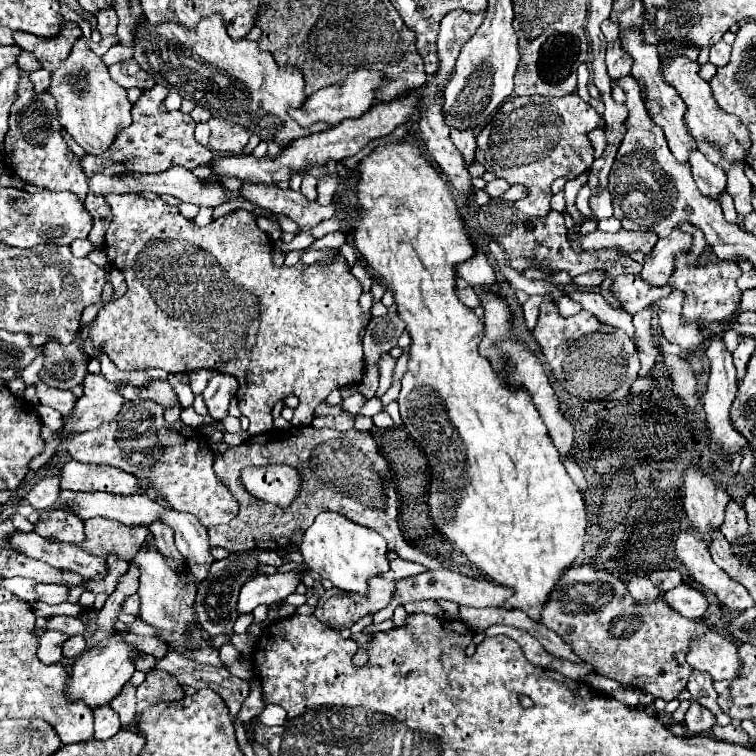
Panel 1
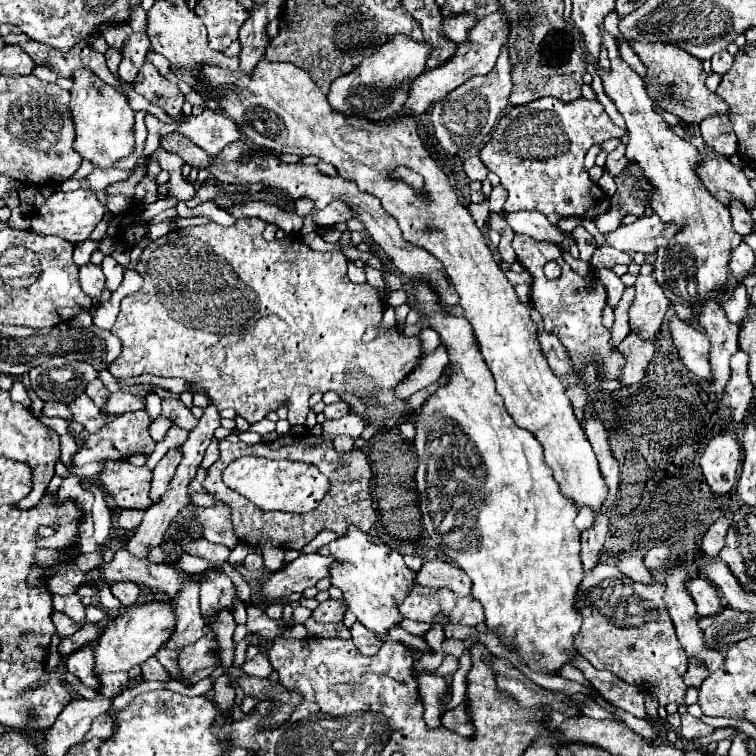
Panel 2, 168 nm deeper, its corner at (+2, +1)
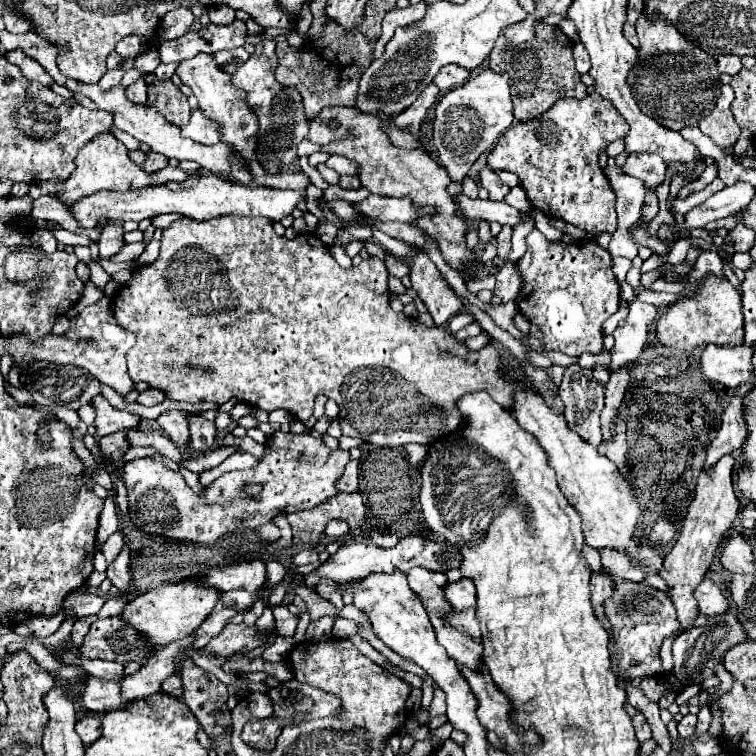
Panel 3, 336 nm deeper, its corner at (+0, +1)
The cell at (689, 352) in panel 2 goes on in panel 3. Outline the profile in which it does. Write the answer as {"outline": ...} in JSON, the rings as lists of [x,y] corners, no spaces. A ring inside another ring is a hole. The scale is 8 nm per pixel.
{"outline":[[[707,344],[701,352],[701,372],[715,384],[735,388],[751,382],[751,354],[753,346],[723,348]]]}

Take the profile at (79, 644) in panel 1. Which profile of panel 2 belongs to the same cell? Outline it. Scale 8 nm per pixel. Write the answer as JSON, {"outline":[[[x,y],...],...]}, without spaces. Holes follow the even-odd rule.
{"outline":[[[83,646],[81,650],[67,656],[65,666],[71,674],[75,674],[81,680],[83,686],[93,690],[101,688],[101,680],[97,678],[97,674],[93,674],[93,646]]]}

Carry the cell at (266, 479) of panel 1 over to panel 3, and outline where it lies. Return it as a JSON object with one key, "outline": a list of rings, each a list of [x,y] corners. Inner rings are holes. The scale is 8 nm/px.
{"outline":[[[277,430],[273,436],[269,436],[269,450],[271,452],[265,454],[255,468],[241,470],[241,472],[227,472],[227,474],[219,476],[213,484],[209,484],[203,490],[203,496],[197,496],[185,484],[185,480],[179,472],[173,472],[159,462],[153,462],[149,458],[135,458],[131,462],[125,462],[125,466],[121,468],[121,478],[123,478],[127,494],[129,494],[129,510],[141,520],[141,530],[145,530],[149,534],[163,534],[163,536],[175,538],[175,540],[193,540],[197,544],[213,544],[219,536],[233,532],[235,528],[245,528],[245,526],[257,528],[257,526],[277,518],[279,514],[313,510],[313,508],[325,504],[329,498],[333,498],[339,492],[337,480],[343,476],[343,468],[351,460],[349,452],[345,452],[341,448],[333,450],[329,456],[327,446],[323,446],[321,440],[311,444],[309,436],[305,440],[291,440],[281,450],[281,430]],[[249,484],[261,486],[261,494],[257,498],[251,498],[245,492],[245,488]]]}

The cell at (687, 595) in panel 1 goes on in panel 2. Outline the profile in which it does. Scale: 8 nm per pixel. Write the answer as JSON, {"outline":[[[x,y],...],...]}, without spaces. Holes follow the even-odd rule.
{"outline":[[[695,578],[689,582],[689,592],[697,604],[697,614],[699,616],[713,616],[721,612],[721,600],[717,594],[717,588],[703,578]]]}

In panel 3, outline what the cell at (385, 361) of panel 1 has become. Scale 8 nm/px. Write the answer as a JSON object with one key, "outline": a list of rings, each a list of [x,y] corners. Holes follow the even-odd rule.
{"outline":[[[221,216],[205,222],[197,220],[177,220],[173,226],[165,228],[161,238],[159,258],[151,268],[141,270],[143,276],[133,276],[125,288],[119,288],[113,310],[115,320],[121,328],[131,330],[137,336],[137,344],[127,352],[129,376],[133,382],[149,382],[151,386],[163,390],[171,400],[185,402],[215,402],[225,404],[231,398],[237,398],[251,408],[261,408],[267,412],[287,410],[299,422],[307,422],[313,416],[313,400],[317,394],[325,394],[339,404],[341,410],[341,428],[345,436],[363,438],[375,446],[405,446],[409,442],[431,444],[435,438],[447,436],[461,426],[459,414],[455,414],[455,402],[473,390],[487,390],[495,402],[499,402],[505,410],[513,406],[515,386],[499,374],[499,350],[495,346],[485,346],[477,352],[465,348],[465,344],[457,342],[453,334],[441,326],[427,328],[419,324],[415,318],[407,318],[403,312],[393,312],[389,306],[389,288],[387,288],[387,270],[385,262],[377,256],[369,256],[353,270],[343,270],[335,258],[329,254],[329,246],[325,246],[315,234],[297,234],[295,238],[277,236],[273,230],[273,222],[269,218],[257,216]]]}

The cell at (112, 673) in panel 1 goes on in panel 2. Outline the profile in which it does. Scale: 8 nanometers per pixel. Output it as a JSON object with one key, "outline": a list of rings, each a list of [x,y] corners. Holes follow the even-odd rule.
{"outline":[[[149,602],[149,604],[133,604],[115,616],[105,628],[99,644],[95,646],[95,672],[101,676],[103,672],[119,672],[131,670],[133,666],[143,664],[147,658],[155,656],[155,652],[171,638],[173,626],[177,622],[173,604],[167,602]]]}

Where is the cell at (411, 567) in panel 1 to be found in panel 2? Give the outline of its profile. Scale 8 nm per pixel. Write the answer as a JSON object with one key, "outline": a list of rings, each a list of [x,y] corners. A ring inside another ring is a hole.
{"outline":[[[443,560],[425,562],[423,568],[417,572],[417,584],[427,588],[447,588],[447,590],[453,590],[453,594],[457,596],[471,594],[469,576],[455,564],[443,562]]]}

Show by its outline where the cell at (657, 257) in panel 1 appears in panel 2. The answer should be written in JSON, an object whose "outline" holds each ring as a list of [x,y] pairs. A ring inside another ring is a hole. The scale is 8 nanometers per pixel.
{"outline":[[[637,276],[635,288],[637,294],[629,308],[629,332],[637,332],[643,340],[651,340],[671,302],[655,282],[655,276]]]}

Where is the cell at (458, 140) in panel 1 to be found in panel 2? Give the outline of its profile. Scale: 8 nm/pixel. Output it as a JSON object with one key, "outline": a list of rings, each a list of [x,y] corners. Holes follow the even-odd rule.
{"outline":[[[467,158],[463,170],[471,180],[487,180],[487,172],[489,172],[479,158]]]}

